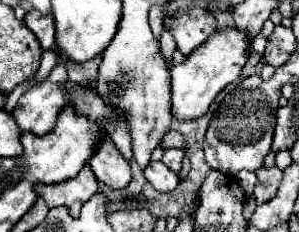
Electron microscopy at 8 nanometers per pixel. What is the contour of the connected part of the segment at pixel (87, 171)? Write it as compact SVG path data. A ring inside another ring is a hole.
M88 165L74 179L66 179L54 185L44 185L44 183L36 185L36 193L46 199L50 209L66 205L72 211L72 215L80 215L82 205L96 193L96 189L98 181Z

